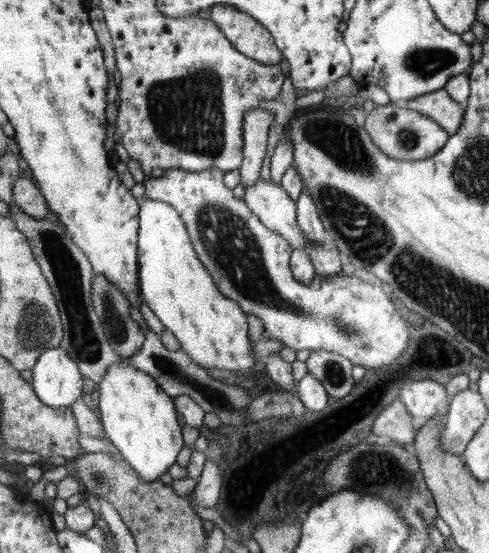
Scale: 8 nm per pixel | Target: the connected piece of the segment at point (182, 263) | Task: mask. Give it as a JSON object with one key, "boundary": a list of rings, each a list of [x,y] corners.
{"boundary":[[[142,199],[138,203],[138,210],[137,264],[143,300],[164,325],[164,329],[174,334],[180,344],[180,349],[196,364],[200,364],[205,369],[230,370],[236,376],[247,378],[241,384],[247,385],[250,389],[255,385],[255,377],[248,377],[248,374],[257,360],[252,342],[248,337],[247,314],[242,311],[236,300],[229,299],[218,290],[214,279],[210,277],[202,262],[197,258],[183,220],[168,204]]]}

